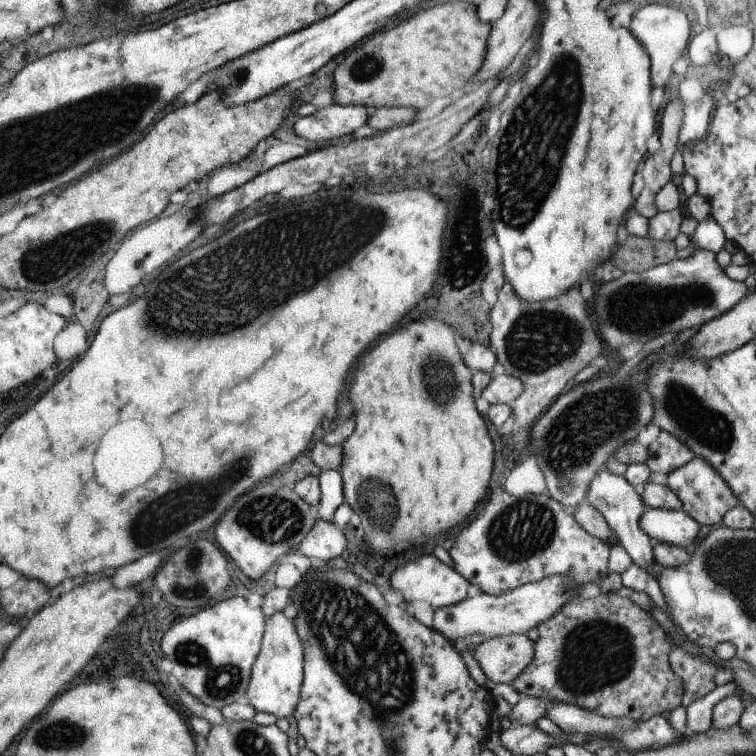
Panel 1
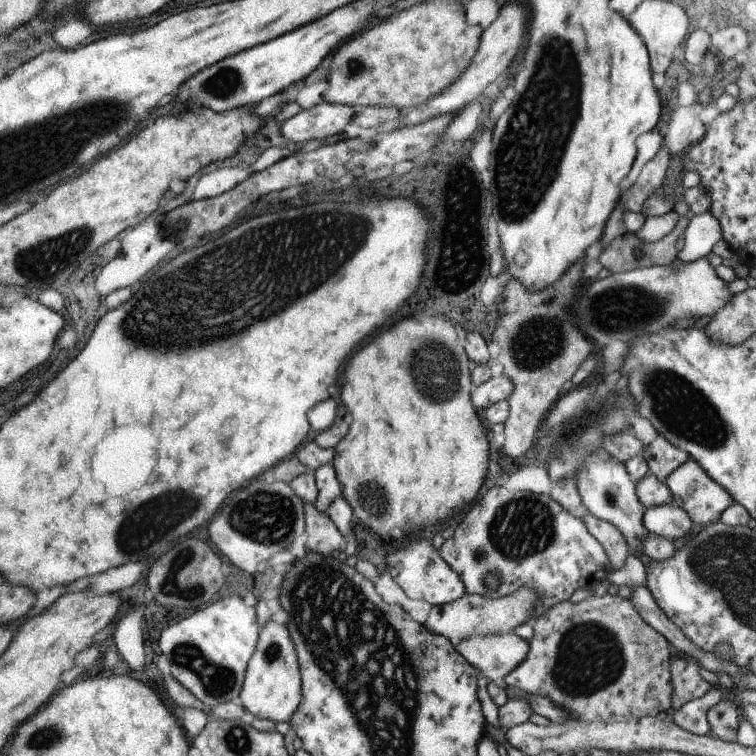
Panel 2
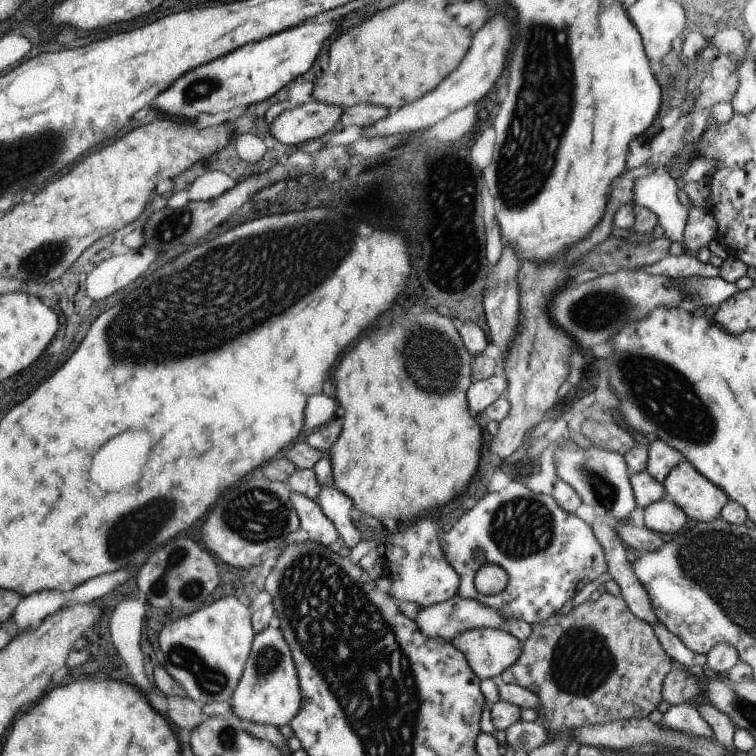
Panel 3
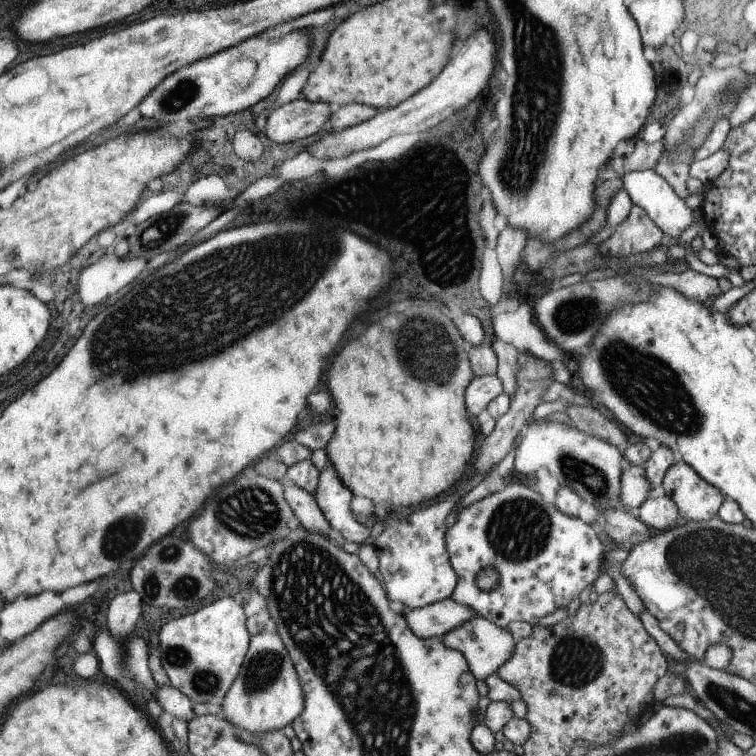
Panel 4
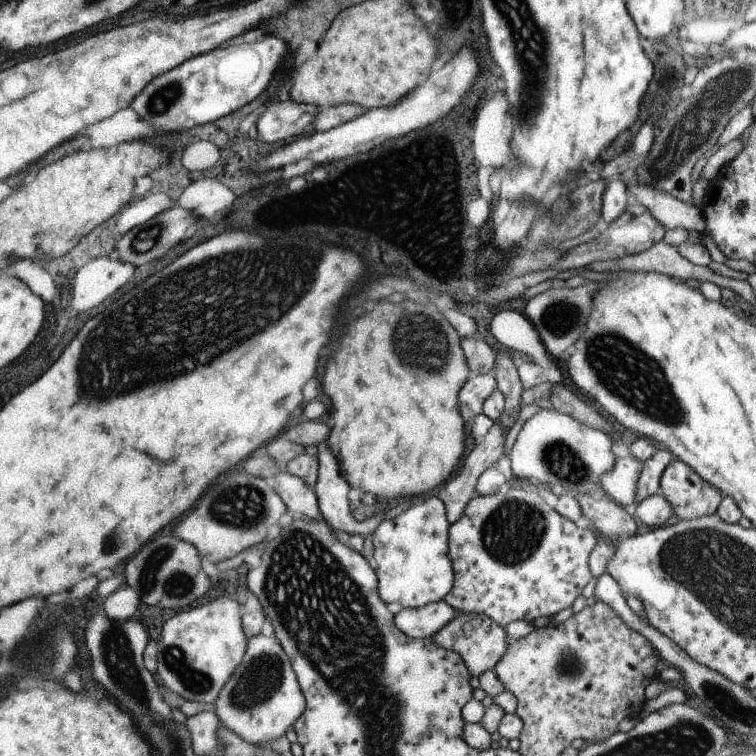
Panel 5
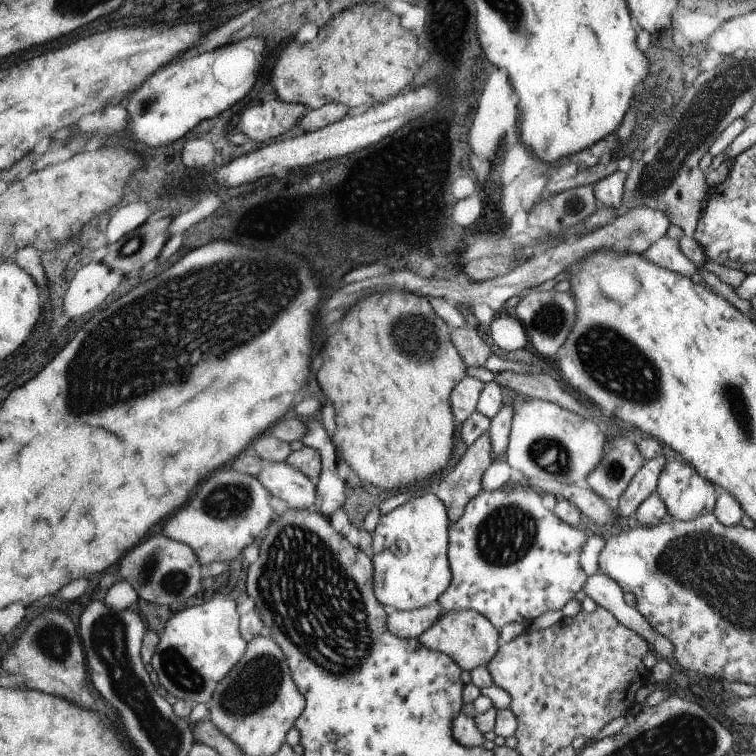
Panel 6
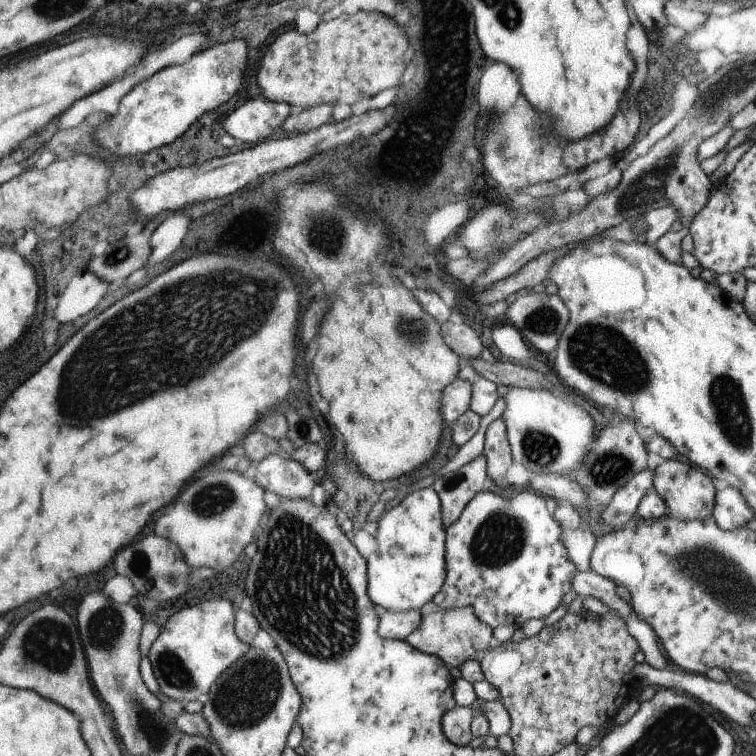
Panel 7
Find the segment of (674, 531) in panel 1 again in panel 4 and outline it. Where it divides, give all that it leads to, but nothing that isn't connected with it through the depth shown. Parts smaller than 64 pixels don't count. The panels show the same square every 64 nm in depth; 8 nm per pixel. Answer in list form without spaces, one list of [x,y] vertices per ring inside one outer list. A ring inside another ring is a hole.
[[[661,494],[657,498],[647,498],[639,506],[637,520],[641,520],[645,526],[651,526],[655,530],[667,530],[681,522],[679,514],[677,514],[677,506],[665,494]]]

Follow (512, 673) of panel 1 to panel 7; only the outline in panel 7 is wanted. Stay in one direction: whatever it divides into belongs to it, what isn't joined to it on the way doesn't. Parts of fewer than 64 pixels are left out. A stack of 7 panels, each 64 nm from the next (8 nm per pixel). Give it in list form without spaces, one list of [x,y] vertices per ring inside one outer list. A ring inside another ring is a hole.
[[[469,608],[465,610],[435,610],[435,612],[421,612],[419,616],[419,626],[405,638],[405,642],[409,646],[413,646],[415,650],[423,652],[423,654],[431,654],[439,660],[443,660],[447,666],[459,668],[465,660],[479,660],[485,652],[487,646],[493,642],[491,638],[491,628],[483,622],[479,622],[479,618],[475,618],[475,614],[471,614]]]

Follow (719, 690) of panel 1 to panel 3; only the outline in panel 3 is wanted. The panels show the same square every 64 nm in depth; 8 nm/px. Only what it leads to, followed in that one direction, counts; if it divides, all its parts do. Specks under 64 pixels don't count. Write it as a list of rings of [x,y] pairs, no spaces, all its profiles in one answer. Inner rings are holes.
[[[679,704],[679,706],[665,706],[661,710],[661,720],[657,722],[659,730],[667,730],[675,732],[675,734],[683,734],[687,738],[703,738],[703,740],[713,740],[713,730],[709,728],[709,724],[701,718],[701,714],[687,704]]]

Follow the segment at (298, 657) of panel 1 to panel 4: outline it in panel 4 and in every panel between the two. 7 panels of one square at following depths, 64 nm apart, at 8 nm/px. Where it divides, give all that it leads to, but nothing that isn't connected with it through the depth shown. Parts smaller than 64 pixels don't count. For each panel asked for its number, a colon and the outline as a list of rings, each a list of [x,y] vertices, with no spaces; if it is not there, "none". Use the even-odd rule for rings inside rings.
2: [[[267,622],[259,630],[257,648],[251,654],[245,670],[245,680],[239,690],[239,704],[245,716],[263,718],[271,722],[289,722],[301,702],[301,674],[297,664],[295,646],[289,640],[289,632],[281,624]]]
3: [[[265,628],[253,636],[251,652],[245,660],[243,674],[229,700],[231,716],[239,718],[245,726],[275,726],[289,724],[301,706],[301,688],[291,650],[279,628]]]
4: [[[261,632],[249,638],[249,648],[241,662],[241,668],[219,706],[221,706],[221,716],[229,724],[253,736],[281,732],[303,712],[305,698],[303,698],[301,682],[297,678],[295,666],[279,634]]]

